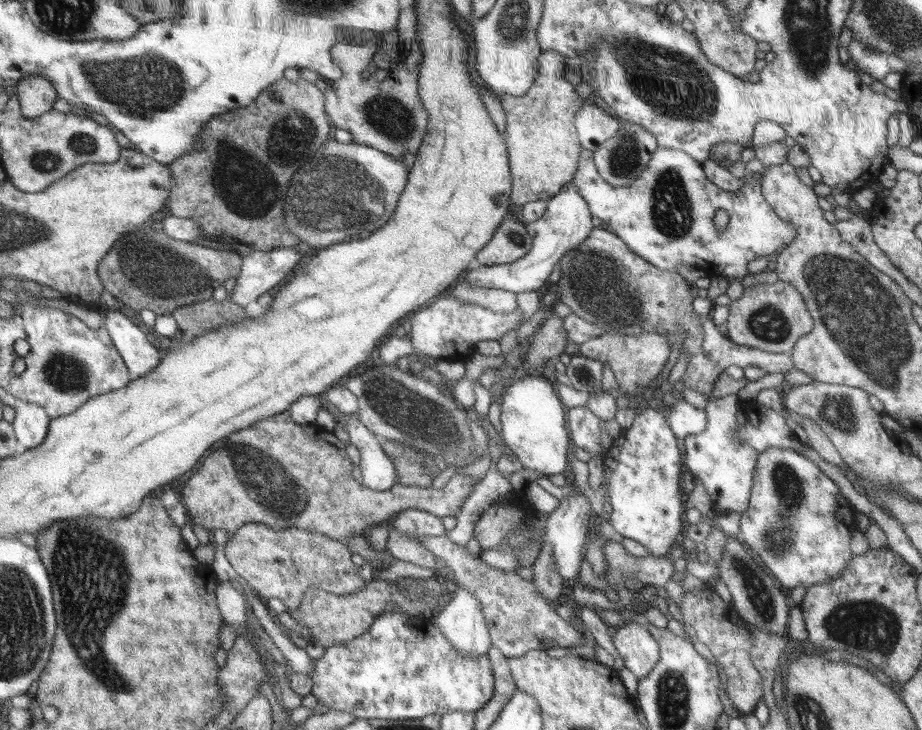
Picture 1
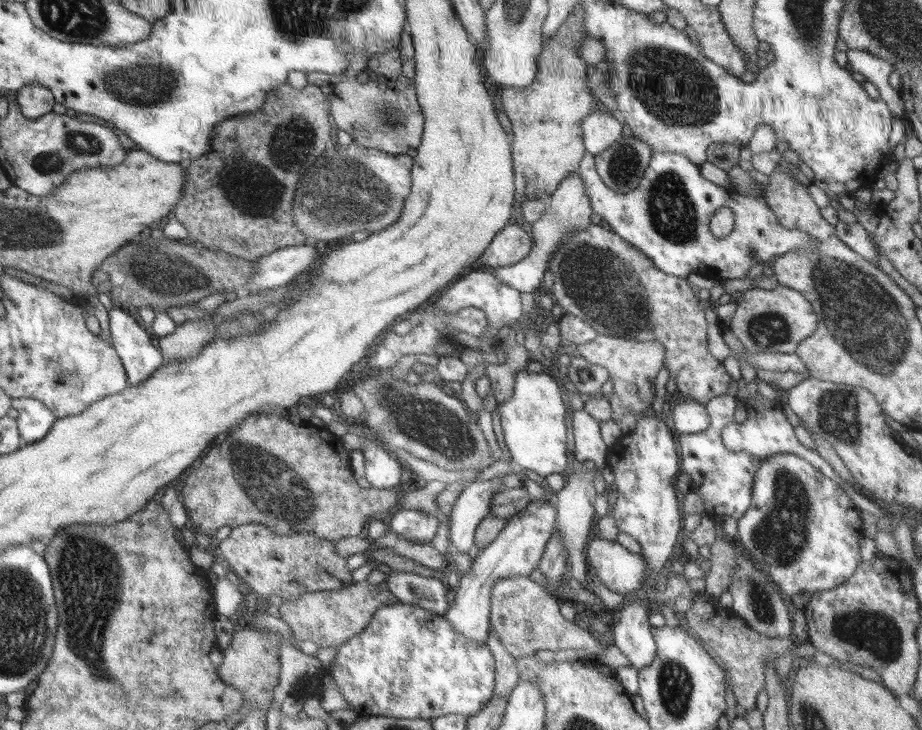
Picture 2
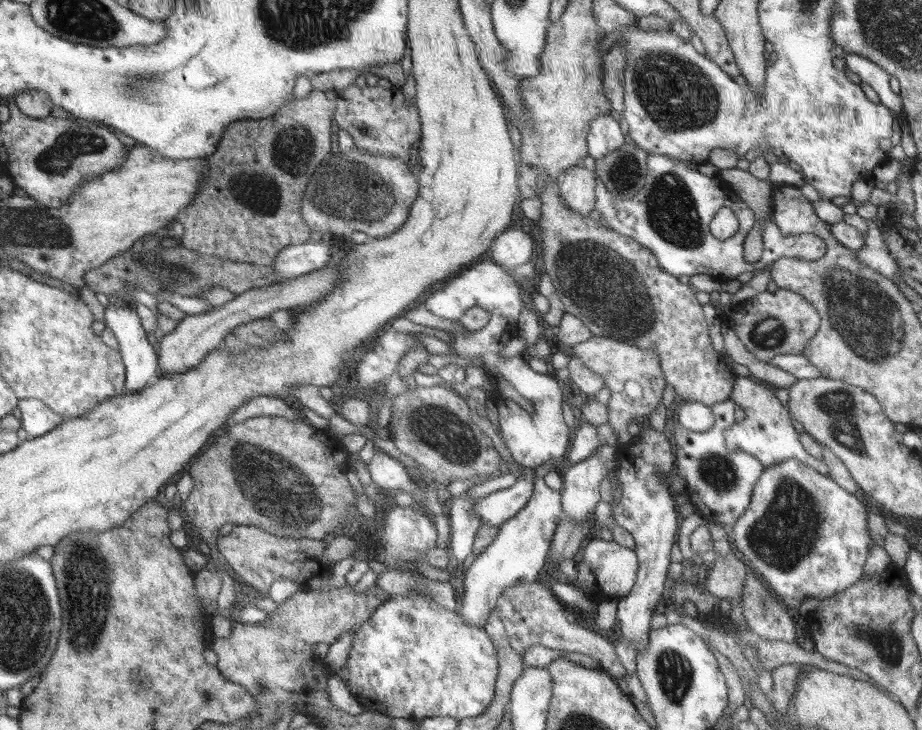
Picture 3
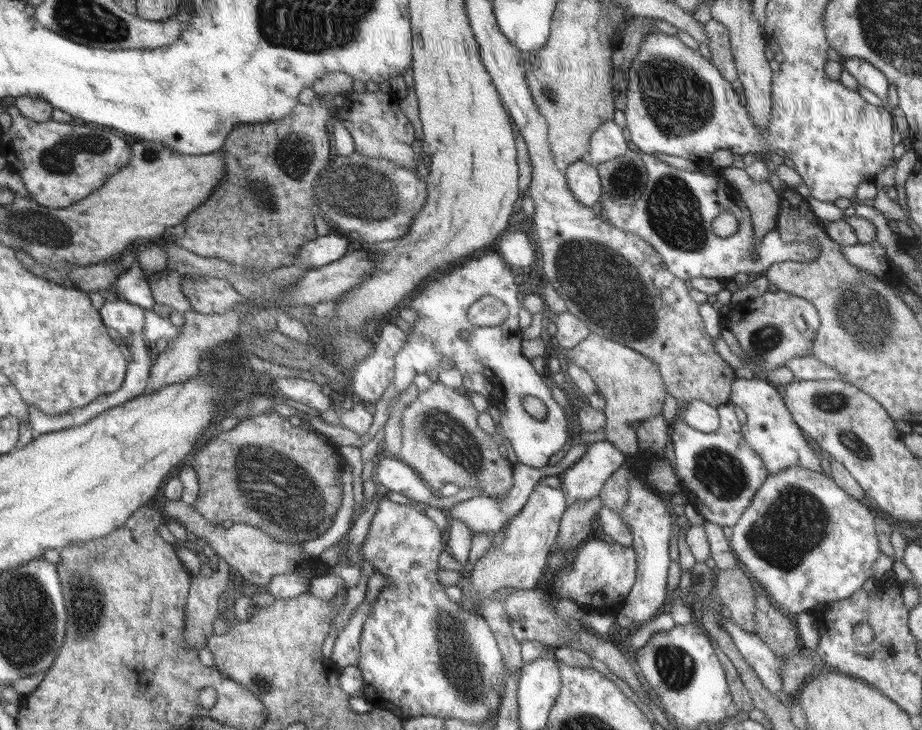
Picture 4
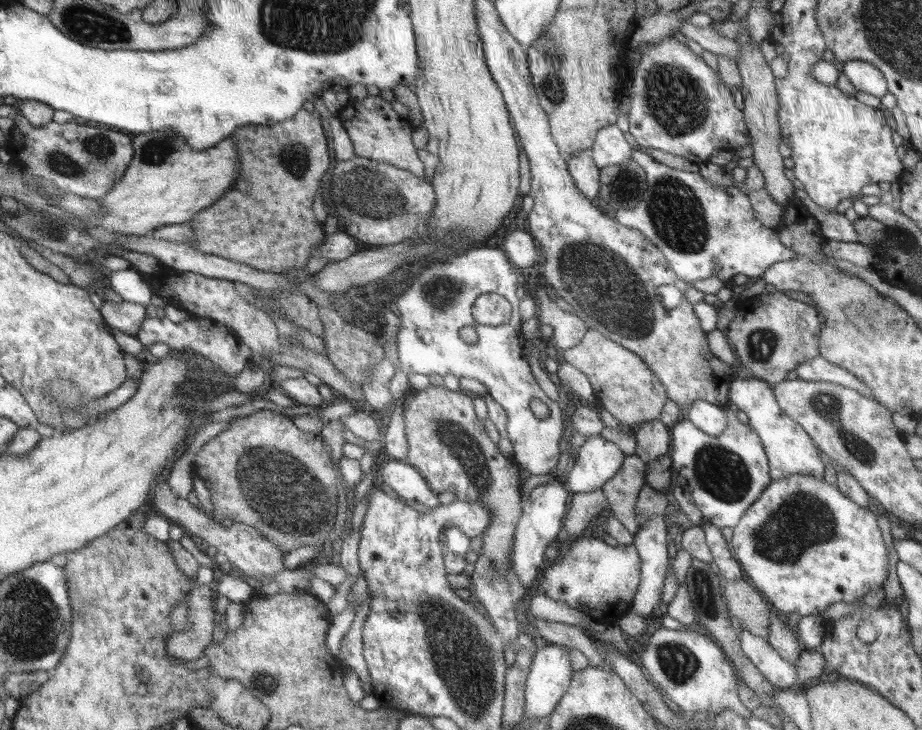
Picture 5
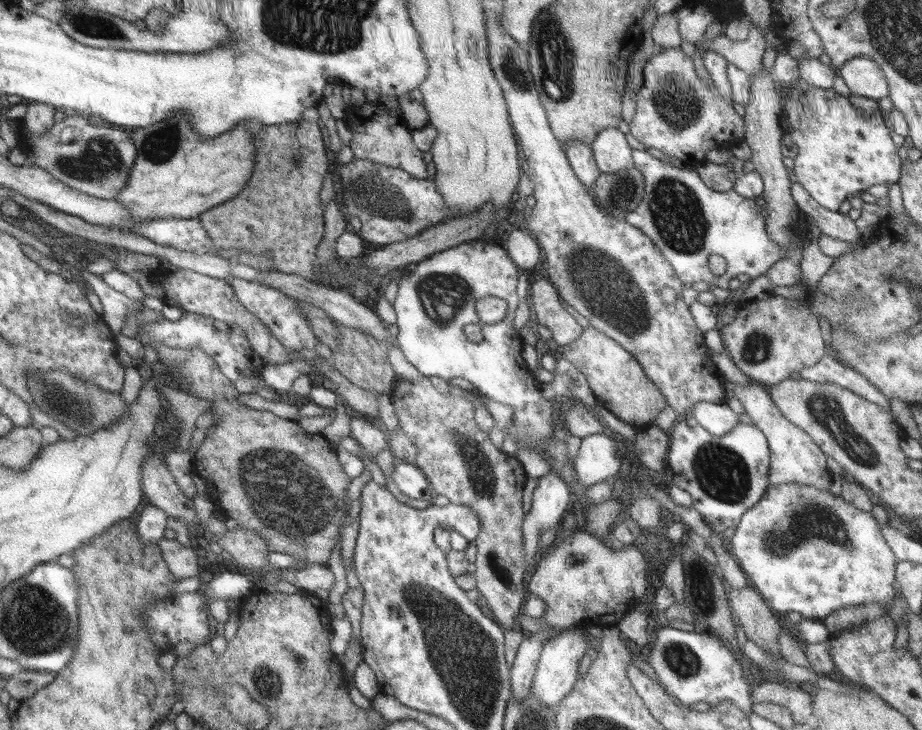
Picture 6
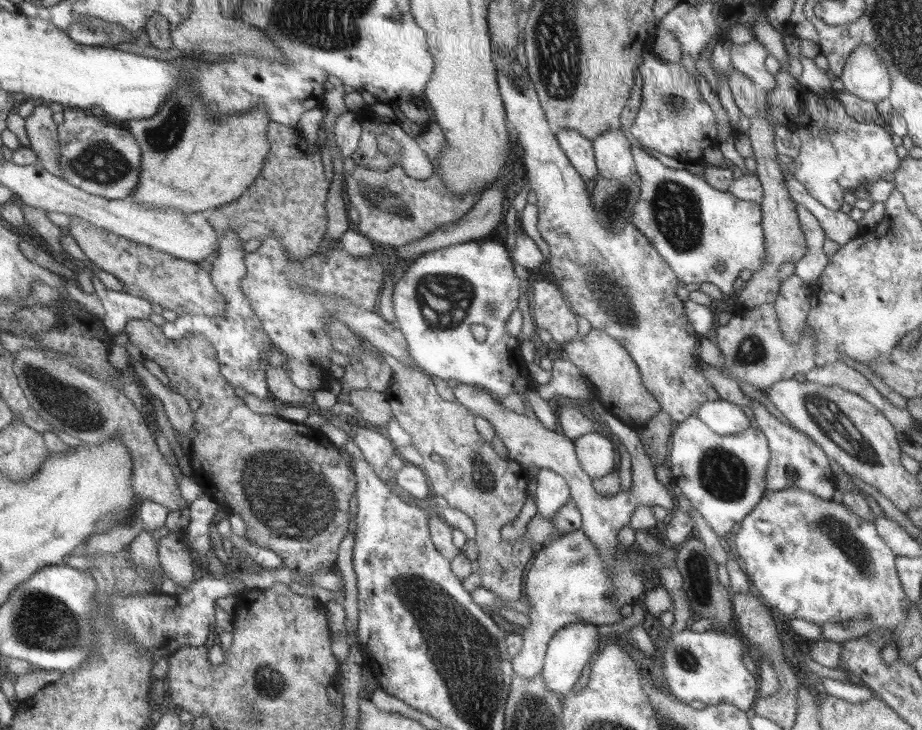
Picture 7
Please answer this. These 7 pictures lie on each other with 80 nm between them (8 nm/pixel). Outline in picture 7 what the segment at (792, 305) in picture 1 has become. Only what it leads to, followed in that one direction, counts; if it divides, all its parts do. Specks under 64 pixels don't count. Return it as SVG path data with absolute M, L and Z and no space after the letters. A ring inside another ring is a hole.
M773 304L746 309L742 316L734 315L726 325L718 326L713 334L724 358L724 366L718 368L722 374L737 383L748 382L763 393L779 380L802 378L816 368L813 332L807 328L807 320L801 339L798 342L788 342L784 340L783 332L780 332Z

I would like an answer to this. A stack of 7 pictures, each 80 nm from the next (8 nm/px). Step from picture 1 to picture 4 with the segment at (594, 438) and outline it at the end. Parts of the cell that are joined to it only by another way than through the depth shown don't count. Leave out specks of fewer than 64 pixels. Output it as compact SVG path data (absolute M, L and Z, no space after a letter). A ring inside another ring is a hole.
M590 442L588 444L579 443L575 447L570 448L566 455L554 466L546 465L542 466L542 468L532 468L518 464L516 482L514 482L512 489L510 489L506 495L502 495L502 497L498 497L498 499L479 496L461 502L458 507L458 514L462 523L464 523L472 533L492 532L496 534L500 532L505 528L506 524L510 523L516 515L523 511L524 506L531 497L532 490L534 490L535 486L538 486L538 481L544 478L544 476L558 475L566 470L568 466L572 466L584 454L589 444Z

